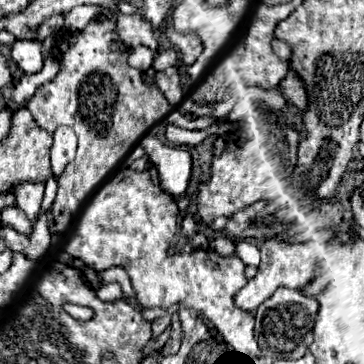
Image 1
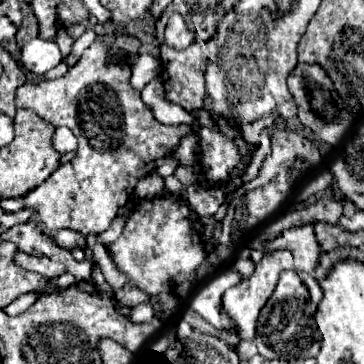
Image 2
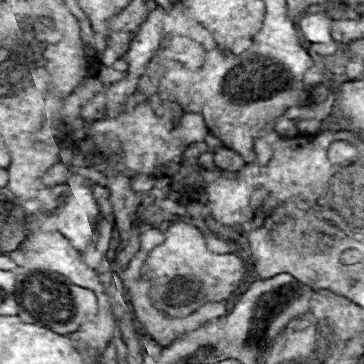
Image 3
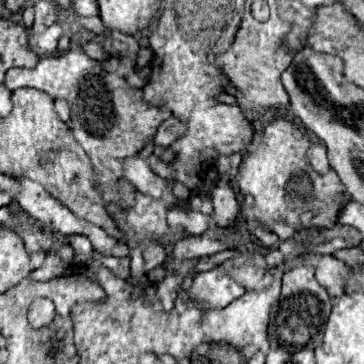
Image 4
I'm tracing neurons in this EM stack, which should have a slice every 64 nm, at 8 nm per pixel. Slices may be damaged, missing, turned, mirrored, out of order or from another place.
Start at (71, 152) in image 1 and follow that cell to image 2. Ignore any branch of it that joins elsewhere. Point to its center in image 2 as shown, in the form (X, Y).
(65, 140)

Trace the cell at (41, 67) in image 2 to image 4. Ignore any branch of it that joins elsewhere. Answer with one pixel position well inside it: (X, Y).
(48, 43)

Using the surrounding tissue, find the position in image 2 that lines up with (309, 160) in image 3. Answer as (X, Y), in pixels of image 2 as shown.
(183, 66)

